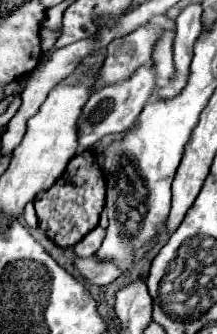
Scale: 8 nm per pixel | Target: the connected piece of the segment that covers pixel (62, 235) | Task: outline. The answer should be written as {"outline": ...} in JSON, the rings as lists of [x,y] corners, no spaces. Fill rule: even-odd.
{"outline":[[[83,151],[75,155],[65,173],[57,179],[49,193],[41,193],[35,201],[39,227],[61,247],[71,247],[81,241],[99,223],[99,215],[105,205],[105,175],[97,165],[97,155],[93,151]]]}

